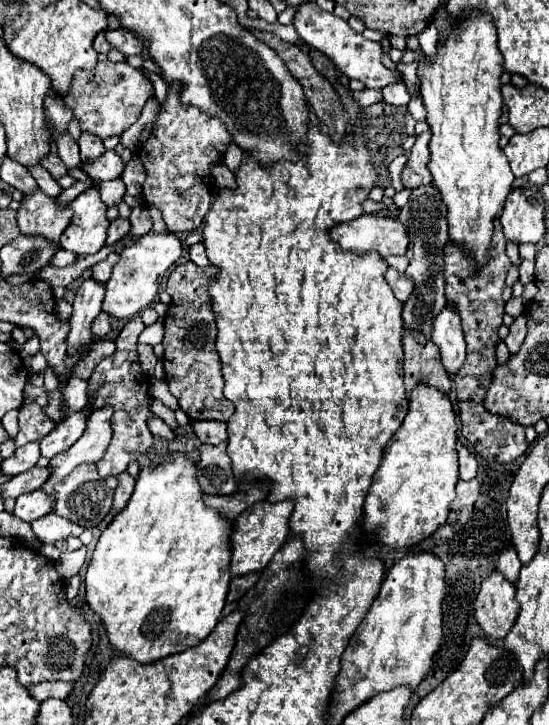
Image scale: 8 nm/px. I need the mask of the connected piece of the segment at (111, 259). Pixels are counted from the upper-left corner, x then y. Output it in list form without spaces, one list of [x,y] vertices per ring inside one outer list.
[[[111,253],[105,261],[101,261],[101,263],[97,263],[93,269],[91,269],[91,273],[93,273],[93,277],[95,277],[95,281],[99,281],[99,285],[105,285],[107,281],[109,281],[109,275],[111,275],[111,269],[115,267],[115,263],[119,261],[119,255],[117,253]]]

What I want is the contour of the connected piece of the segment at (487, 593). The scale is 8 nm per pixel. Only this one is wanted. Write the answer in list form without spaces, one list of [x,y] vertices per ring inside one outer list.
[[[499,571],[487,575],[475,599],[475,619],[485,635],[493,641],[503,639],[515,623],[517,613],[519,603],[515,599],[515,585],[511,585],[511,581],[507,581]]]

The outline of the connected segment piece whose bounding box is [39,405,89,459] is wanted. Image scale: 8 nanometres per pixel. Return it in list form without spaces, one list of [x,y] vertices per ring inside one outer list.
[[[85,405],[83,411],[69,415],[63,423],[59,423],[59,427],[55,431],[51,431],[47,437],[43,437],[39,441],[41,455],[47,459],[53,459],[57,453],[67,451],[83,435],[83,429],[85,429],[87,417],[89,417],[87,411],[89,411],[89,405]]]

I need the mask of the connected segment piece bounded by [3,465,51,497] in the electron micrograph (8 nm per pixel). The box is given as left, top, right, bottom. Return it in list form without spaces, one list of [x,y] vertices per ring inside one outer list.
[[[33,467],[29,471],[23,471],[19,475],[15,475],[11,481],[7,481],[3,485],[3,497],[19,497],[23,493],[31,493],[39,487],[43,487],[43,483],[47,481],[47,477],[51,475],[49,467]]]

